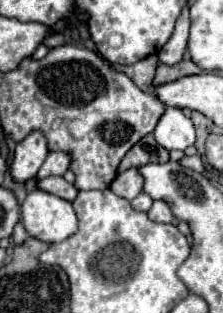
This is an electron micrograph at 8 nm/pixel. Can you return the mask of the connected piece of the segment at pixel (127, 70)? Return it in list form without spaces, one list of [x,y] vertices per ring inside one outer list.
[[[153,54],[153,56],[147,56],[147,58],[143,58],[143,60],[131,64],[131,66],[115,66],[115,70],[127,74],[127,76],[135,82],[135,86],[137,86],[139,90],[143,90],[143,92],[153,92],[153,84],[151,84],[151,82],[153,82],[157,64],[159,64],[159,62],[157,62],[157,56]]]

